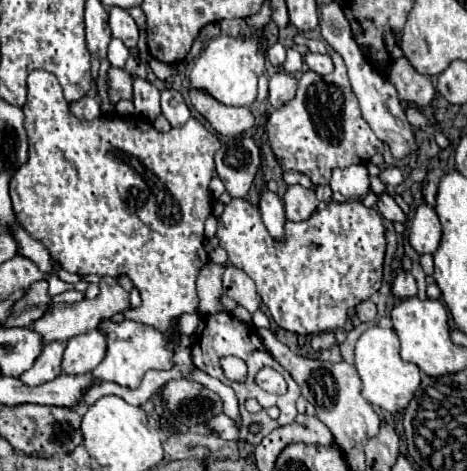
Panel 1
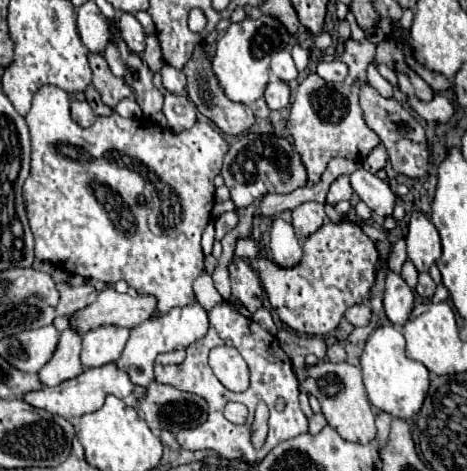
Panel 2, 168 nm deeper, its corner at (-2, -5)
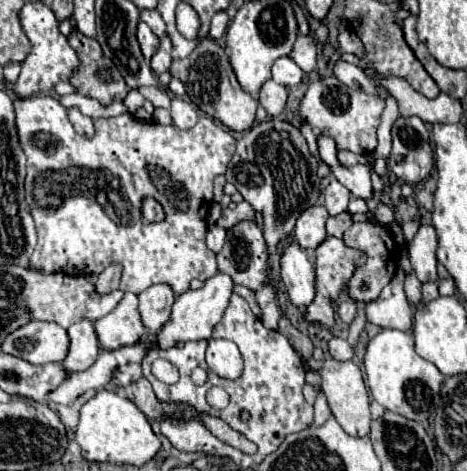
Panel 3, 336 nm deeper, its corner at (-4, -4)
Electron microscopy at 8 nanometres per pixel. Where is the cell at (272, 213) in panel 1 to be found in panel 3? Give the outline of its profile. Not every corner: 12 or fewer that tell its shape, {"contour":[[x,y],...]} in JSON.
{"contour":[[291,242],[281,254],[281,280],[293,306],[315,296],[307,254]]}

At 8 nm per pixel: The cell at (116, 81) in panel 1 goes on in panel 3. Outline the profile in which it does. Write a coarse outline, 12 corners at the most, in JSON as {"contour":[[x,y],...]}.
{"contour":[[69,34],[81,66],[79,94],[111,104],[129,92],[95,38]]}

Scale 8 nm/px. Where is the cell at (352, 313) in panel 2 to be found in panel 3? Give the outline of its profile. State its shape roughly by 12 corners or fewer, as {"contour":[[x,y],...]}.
{"contour":[[343,300],[337,314],[345,324],[351,324],[357,314],[353,300]]}

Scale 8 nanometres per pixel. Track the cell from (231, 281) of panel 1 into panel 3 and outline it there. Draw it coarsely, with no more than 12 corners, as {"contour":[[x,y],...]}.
{"contour":[[255,222],[227,232],[219,272],[253,292],[265,286],[267,246]]}

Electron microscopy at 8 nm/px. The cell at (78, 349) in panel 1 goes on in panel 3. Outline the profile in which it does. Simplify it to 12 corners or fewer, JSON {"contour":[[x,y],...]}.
{"contour":[[127,292],[95,322],[101,350],[137,344],[147,334],[137,296]]}

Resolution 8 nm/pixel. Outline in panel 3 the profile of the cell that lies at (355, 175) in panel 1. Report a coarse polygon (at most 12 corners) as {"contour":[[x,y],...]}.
{"contour":[[331,178],[323,198],[331,216],[347,210],[351,192]]}

